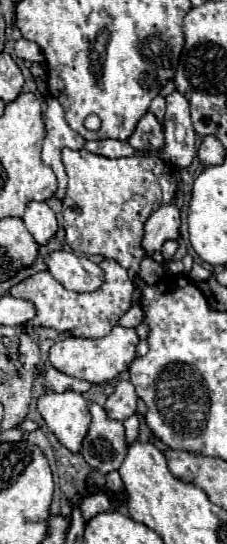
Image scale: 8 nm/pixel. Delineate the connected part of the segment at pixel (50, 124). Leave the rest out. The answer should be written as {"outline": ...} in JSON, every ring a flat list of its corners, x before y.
{"outline":[[48,98,48,110,44,114,44,122,46,122,46,138,44,138,44,148,42,148,42,160,58,176,56,196,62,200,68,178,66,178,66,172,64,172,64,166,60,160,60,150,64,146,68,146,72,150,80,150,80,148,84,148,86,140,68,126,68,122,64,118,64,108,56,98]]}

